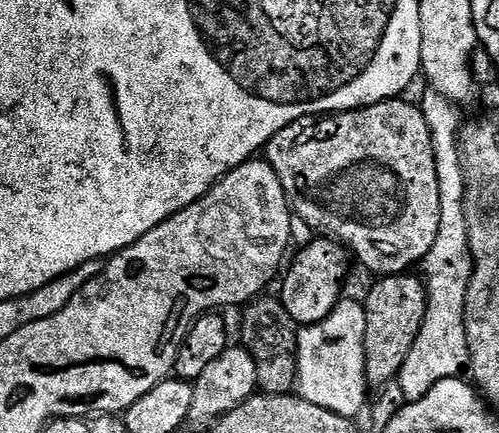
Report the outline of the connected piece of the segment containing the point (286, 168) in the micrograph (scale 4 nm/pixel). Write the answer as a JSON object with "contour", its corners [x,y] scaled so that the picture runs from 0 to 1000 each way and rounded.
{"contour":[[[800,224],[794,229],[772,229],[766,238],[747,238],[743,247],[719,247],[713,256],[689,256],[683,261],[663,263],[659,270],[623,270],[617,275],[603,275],[593,279],[585,289],[577,289],[569,298],[561,298],[561,307],[553,307],[553,316],[545,316],[539,330],[529,342],[529,367],[545,381],[545,390],[553,400],[553,409],[561,409],[561,427],[569,427],[569,446],[573,448],[573,462],[581,467],[581,485],[591,499],[607,503],[615,513],[615,520],[635,538],[639,545],[655,552],[671,554],[685,564],[693,573],[695,582],[703,591],[709,589],[735,617],[741,626],[752,626],[752,637],[764,640],[768,635],[804,635],[820,628],[822,617],[828,612],[844,610],[848,594],[852,594],[866,575],[866,557],[874,557],[874,538],[882,538],[882,418],[874,409],[874,363],[870,360],[870,337],[866,335],[866,307],[858,298],[858,279],[850,270],[844,245],[832,242],[830,247],[822,238],[812,238],[812,226]]]}

